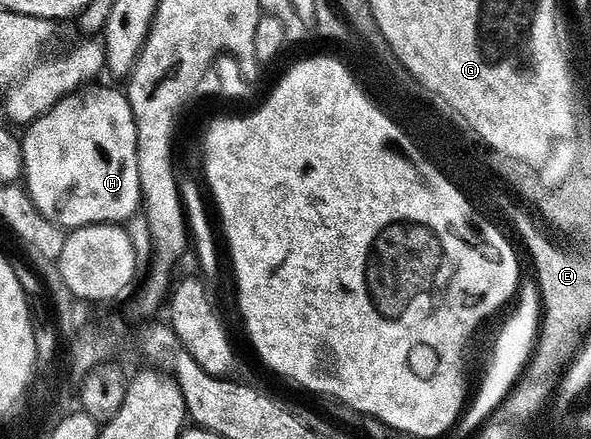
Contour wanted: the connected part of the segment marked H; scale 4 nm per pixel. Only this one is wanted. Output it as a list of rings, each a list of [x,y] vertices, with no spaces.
[[[90,85],[59,101],[43,117],[24,128],[21,139],[25,162],[23,183],[43,217],[62,229],[94,227],[96,223],[125,225],[142,210],[139,181],[139,137],[135,113],[124,90]]]

